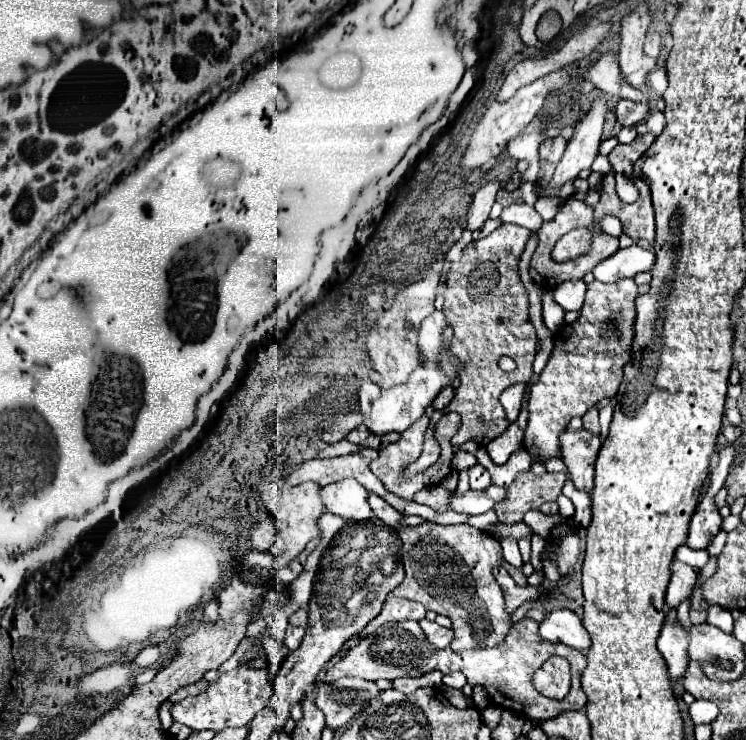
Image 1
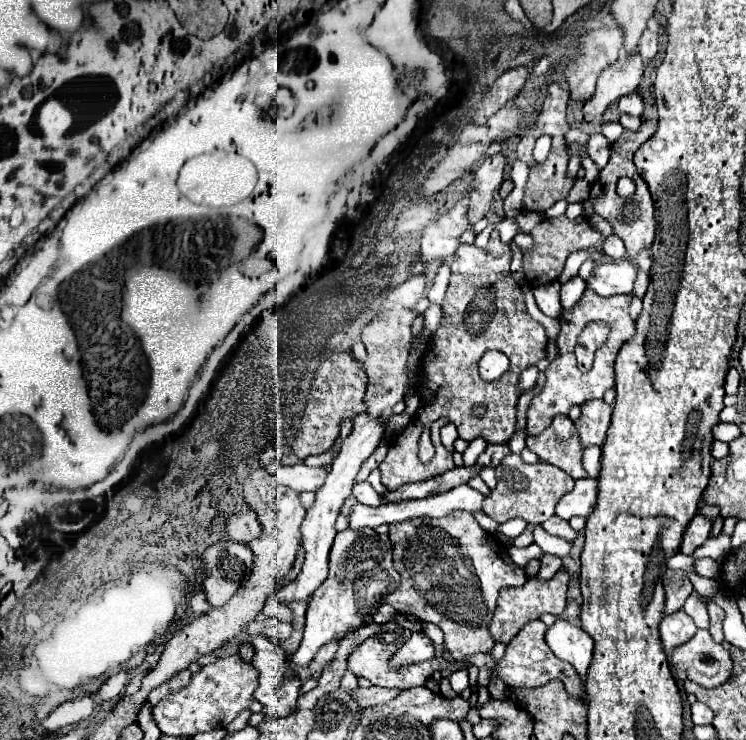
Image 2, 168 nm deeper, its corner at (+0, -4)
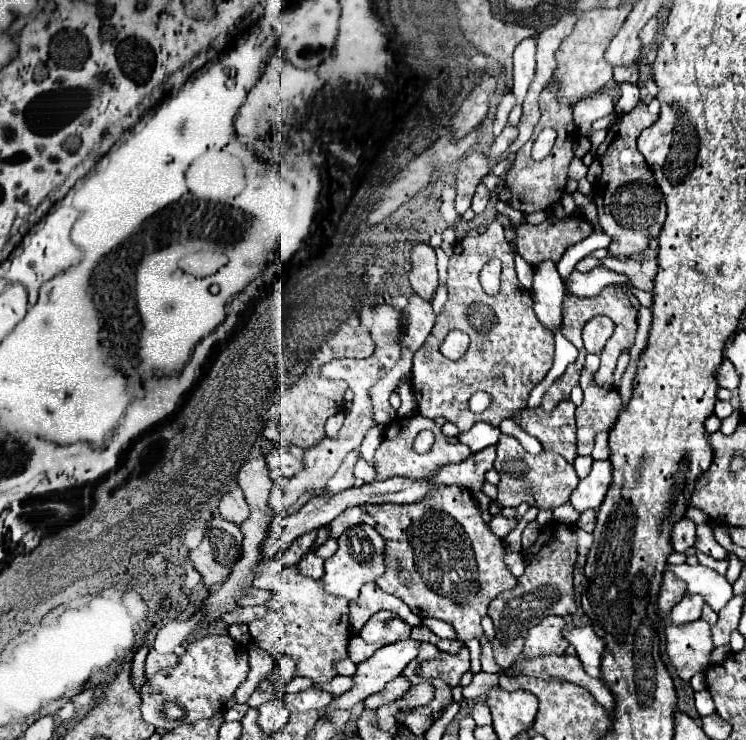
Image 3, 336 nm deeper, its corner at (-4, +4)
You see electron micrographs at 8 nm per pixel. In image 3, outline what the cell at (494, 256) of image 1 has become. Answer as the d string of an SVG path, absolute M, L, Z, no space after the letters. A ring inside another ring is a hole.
M497 220L487 226L483 234L465 236L455 244L455 252L449 258L447 292L449 298L437 316L431 334L413 358L411 386L419 404L419 414L427 418L443 416L461 432L471 430L475 422L487 422L499 428L503 420L513 418L527 406L529 392L549 372L553 364L553 334L537 320L531 292L517 280L513 250ZM491 258L503 262L501 290L495 296L485 294L479 284L479 272ZM451 330L461 330L471 338L467 352L455 362L439 352L439 346Z

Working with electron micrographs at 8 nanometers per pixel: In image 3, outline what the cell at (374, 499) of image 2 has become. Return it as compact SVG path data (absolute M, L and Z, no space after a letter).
M359 458L357 466L355 466L355 476L361 478L363 482L373 482L375 480L375 468L369 466L363 458Z

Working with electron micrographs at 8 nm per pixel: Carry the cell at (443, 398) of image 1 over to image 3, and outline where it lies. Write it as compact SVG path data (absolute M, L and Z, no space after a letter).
M417 242L413 246L413 252L411 252L411 262L413 262L411 286L413 286L415 294L421 296L423 300L431 302L435 296L435 290L439 286L435 250L429 244Z

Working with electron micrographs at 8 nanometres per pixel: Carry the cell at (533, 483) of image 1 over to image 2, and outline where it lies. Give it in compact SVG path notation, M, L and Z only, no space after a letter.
M507 454L505 460L501 460L501 464L495 468L495 474L497 474L497 486L483 500L483 512L493 520L497 520L499 524L507 522L509 518L549 520L555 514L555 504L559 502L559 498L563 498L575 486L575 480L561 468L555 468L553 464L547 462L525 464L519 454Z

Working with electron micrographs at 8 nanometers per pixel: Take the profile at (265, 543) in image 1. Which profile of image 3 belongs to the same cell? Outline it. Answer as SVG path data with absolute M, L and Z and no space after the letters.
M237 488L237 490L229 492L229 494L225 494L221 504L219 504L219 512L221 512L221 516L225 520L241 526L249 518L249 504L247 504L247 500L243 496L243 490Z

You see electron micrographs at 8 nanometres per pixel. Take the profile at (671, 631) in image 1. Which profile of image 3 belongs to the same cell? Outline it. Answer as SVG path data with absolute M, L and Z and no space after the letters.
M685 594L683 600L679 604L673 606L671 610L671 624L681 626L681 624L689 624L693 620L701 618L701 608L703 608L703 598L701 596L691 596Z

